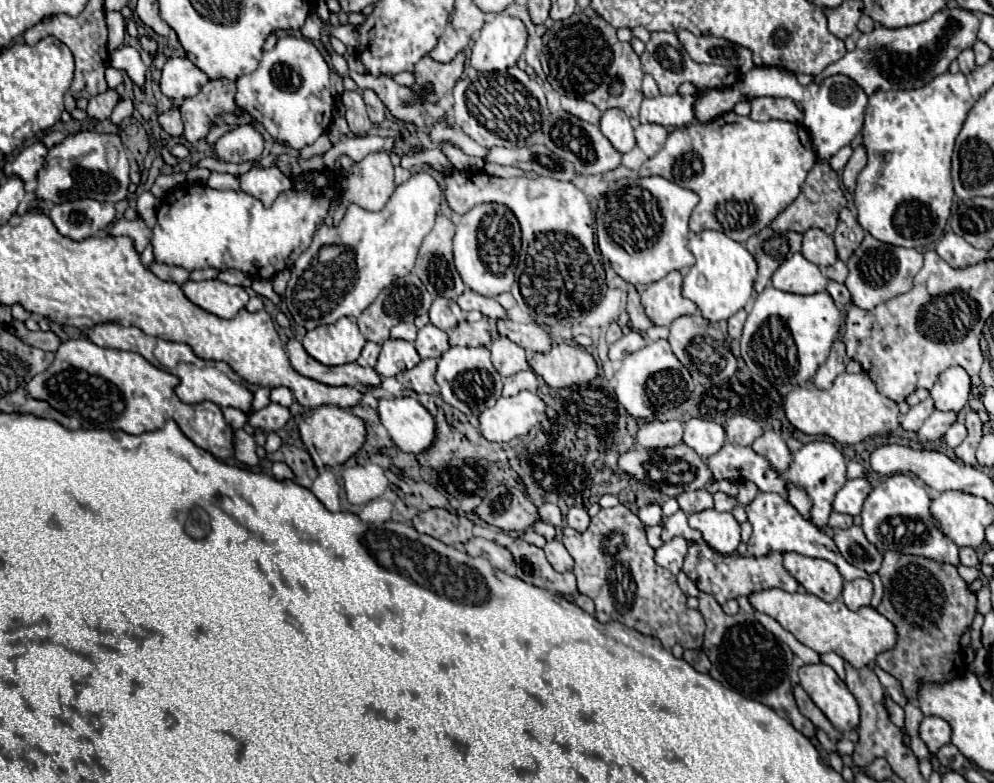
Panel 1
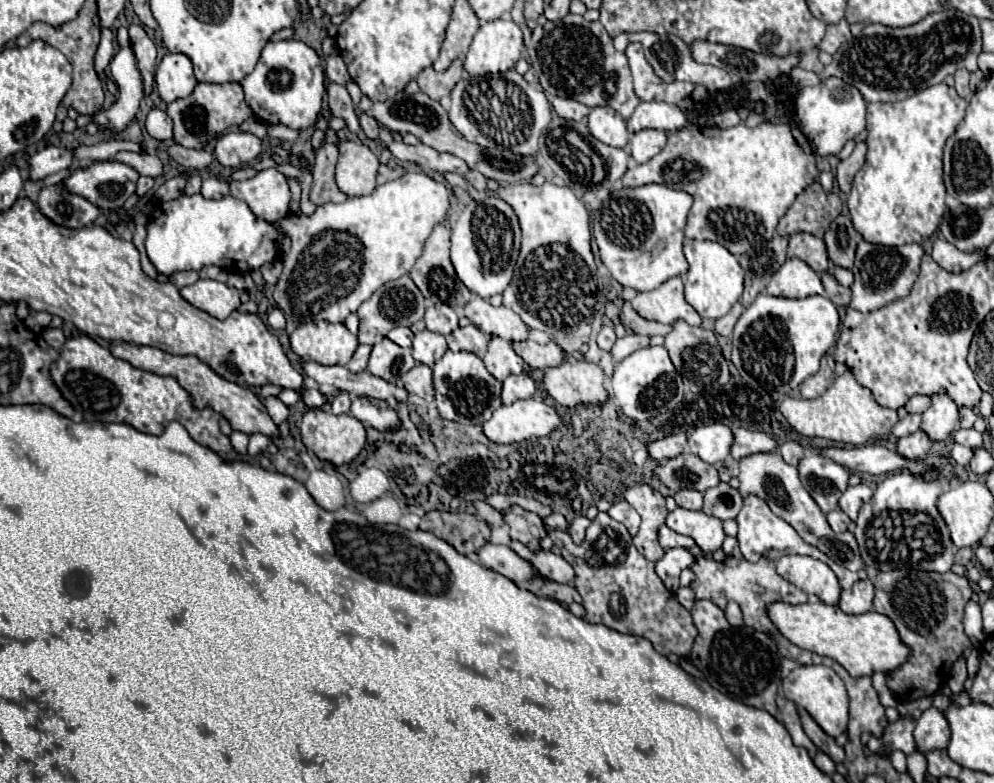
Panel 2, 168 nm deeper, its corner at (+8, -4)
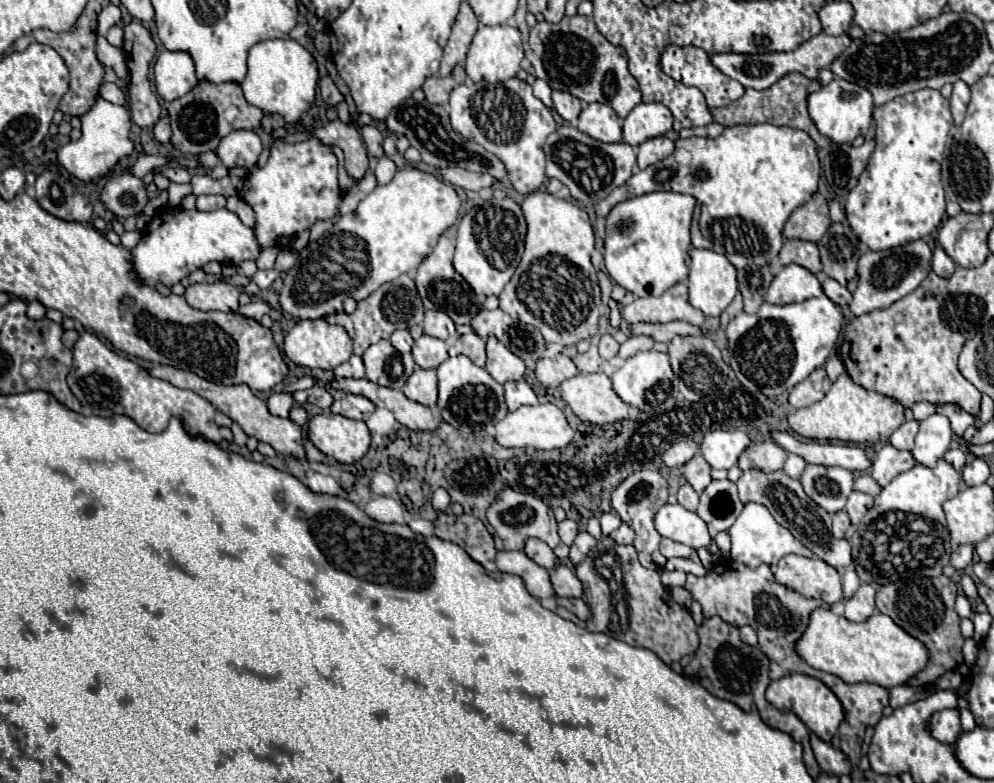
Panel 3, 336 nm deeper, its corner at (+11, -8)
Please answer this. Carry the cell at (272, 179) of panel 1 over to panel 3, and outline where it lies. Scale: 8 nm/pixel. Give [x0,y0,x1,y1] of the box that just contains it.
[241,138,343,248]

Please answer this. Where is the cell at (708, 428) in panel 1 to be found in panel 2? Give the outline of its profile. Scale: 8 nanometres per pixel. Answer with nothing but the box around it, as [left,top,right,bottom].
[687,422,732,464]

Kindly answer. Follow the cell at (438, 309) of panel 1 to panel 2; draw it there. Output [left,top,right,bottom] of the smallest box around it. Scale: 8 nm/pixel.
[424,304,456,336]

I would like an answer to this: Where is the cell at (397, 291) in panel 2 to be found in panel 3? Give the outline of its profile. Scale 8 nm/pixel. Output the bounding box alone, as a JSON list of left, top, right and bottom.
[325,274,423,356]

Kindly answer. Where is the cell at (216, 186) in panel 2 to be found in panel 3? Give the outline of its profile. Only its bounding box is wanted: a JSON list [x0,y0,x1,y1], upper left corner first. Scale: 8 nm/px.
[197,196,225,210]

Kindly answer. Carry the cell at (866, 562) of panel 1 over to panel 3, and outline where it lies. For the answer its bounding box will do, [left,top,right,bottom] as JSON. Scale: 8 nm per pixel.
[737,470,851,570]

